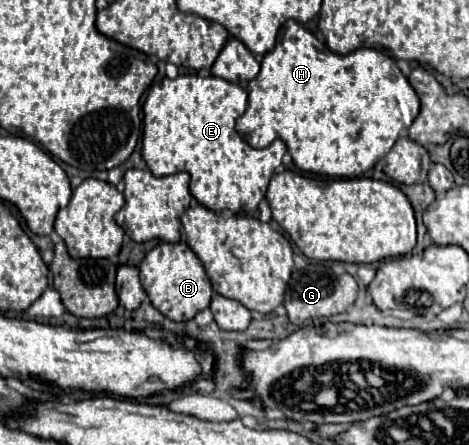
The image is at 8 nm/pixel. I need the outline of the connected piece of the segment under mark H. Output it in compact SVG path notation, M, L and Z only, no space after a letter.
M293 19L283 25L275 49L263 57L261 71L249 81L247 93L247 111L235 125L243 141L255 149L263 149L275 139L281 139L301 171L329 177L357 177L369 171L391 151L399 133L419 113L419 97L391 57L367 47L349 55L335 55Z

